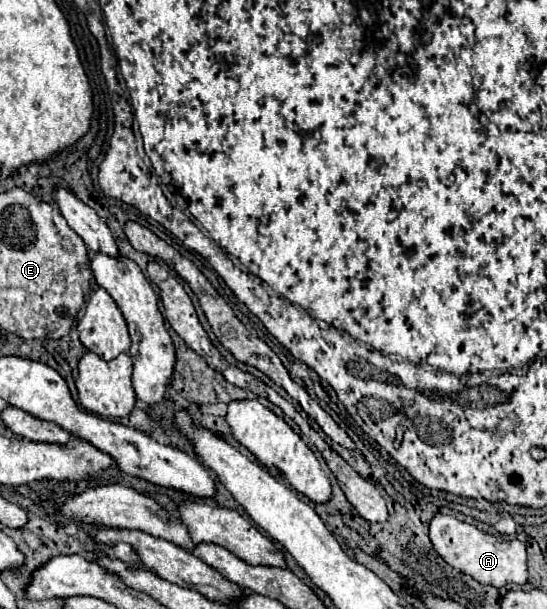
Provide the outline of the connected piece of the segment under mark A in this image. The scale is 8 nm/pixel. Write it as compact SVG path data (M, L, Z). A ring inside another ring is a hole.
M438 513L430 521L430 541L434 545L434 551L454 569L470 575L478 583L492 585L492 587L504 587L506 583L518 583L524 585L528 581L526 571L526 547L522 541L512 539L504 541L490 533L480 531L476 525L458 521L452 515Z

